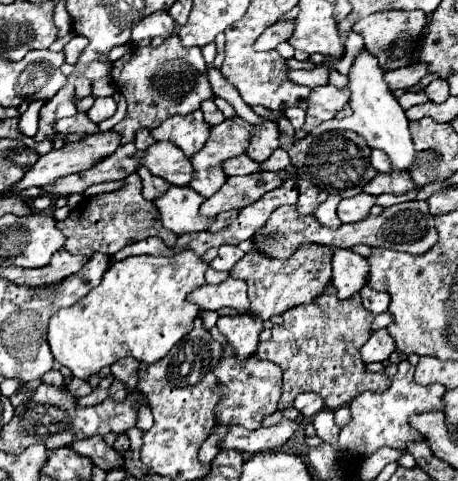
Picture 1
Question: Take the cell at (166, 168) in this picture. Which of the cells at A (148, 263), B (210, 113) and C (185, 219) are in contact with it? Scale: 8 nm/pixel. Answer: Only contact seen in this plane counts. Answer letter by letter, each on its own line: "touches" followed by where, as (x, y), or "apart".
A: apart
B: apart
C: touches (179, 186)

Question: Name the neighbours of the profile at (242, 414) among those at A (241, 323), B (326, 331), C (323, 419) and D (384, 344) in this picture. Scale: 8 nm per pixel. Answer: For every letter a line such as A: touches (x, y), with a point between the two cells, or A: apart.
A: touches (236, 357)
B: touches (281, 375)
C: apart
D: apart

